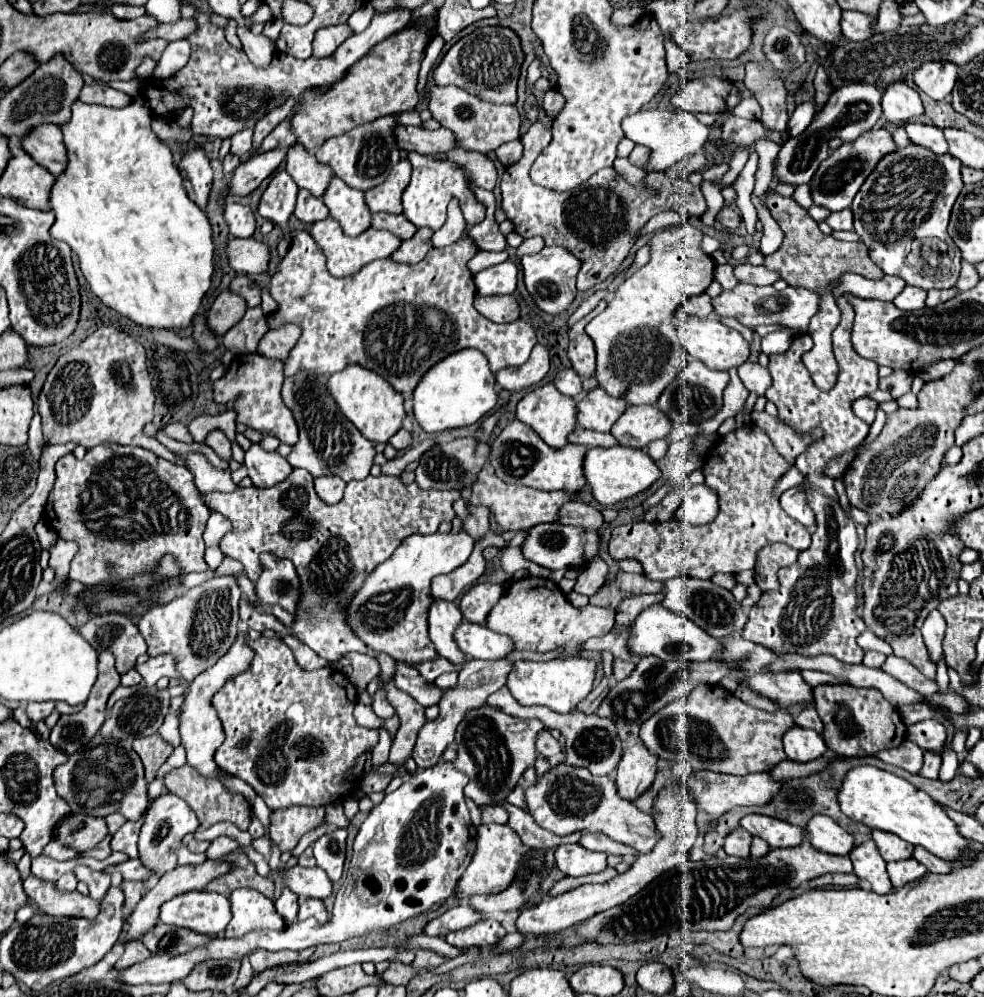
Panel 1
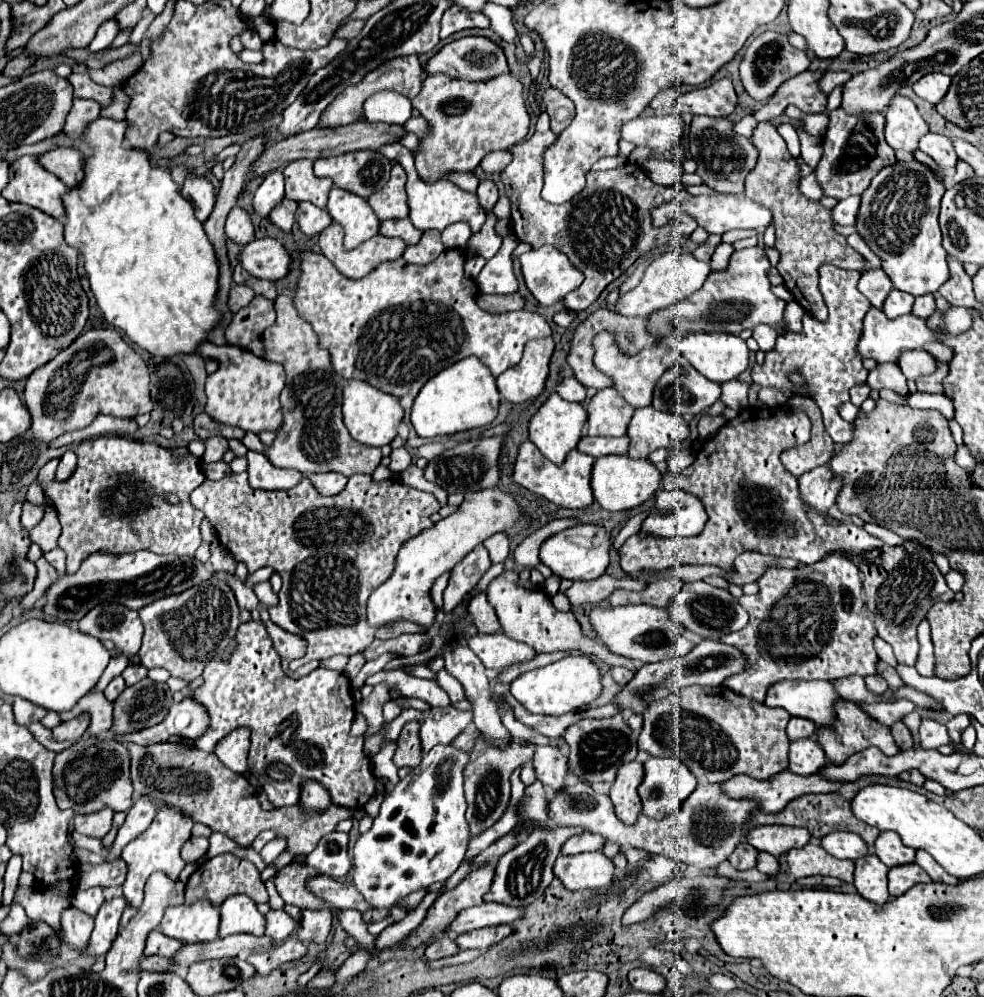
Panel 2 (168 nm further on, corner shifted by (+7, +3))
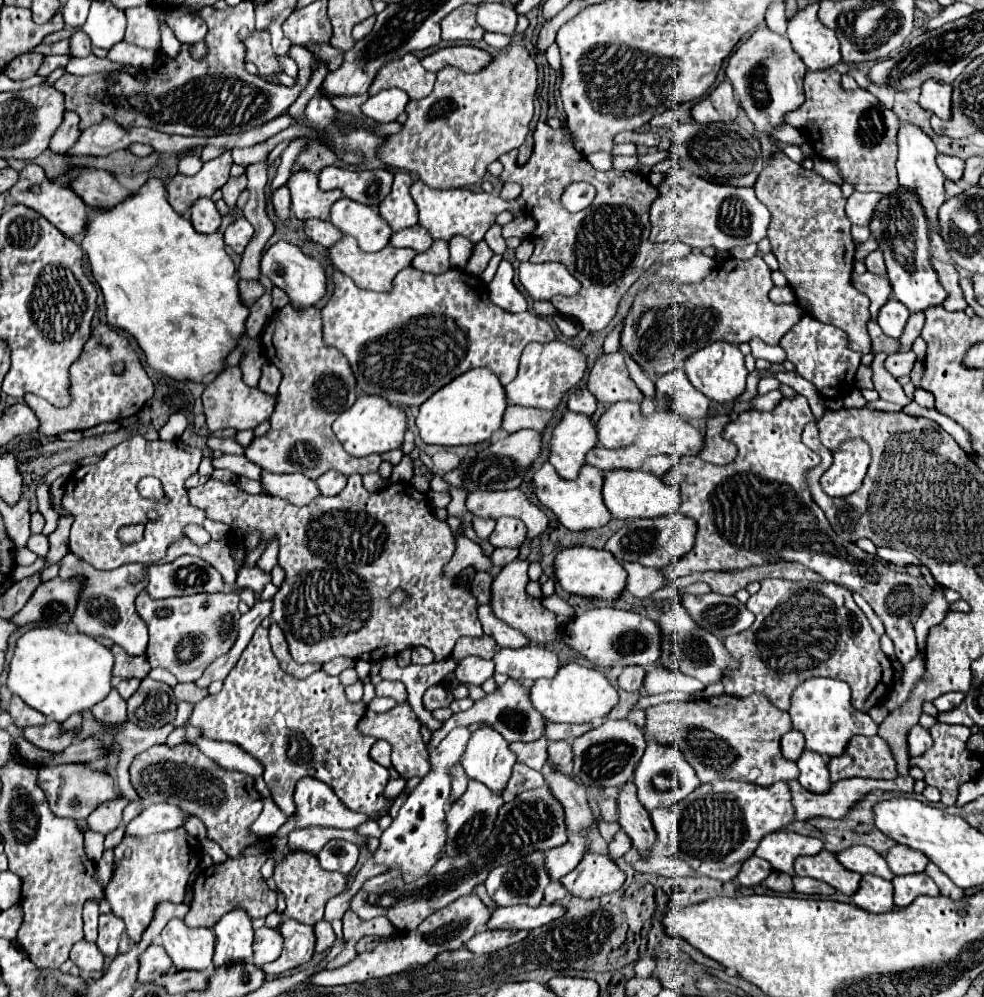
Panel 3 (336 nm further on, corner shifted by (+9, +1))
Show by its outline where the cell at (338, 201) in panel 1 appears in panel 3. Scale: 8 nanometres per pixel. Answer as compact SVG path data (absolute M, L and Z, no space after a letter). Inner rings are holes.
M340 197L330 211L330 221L344 233L352 235L358 241L362 251L374 253L388 245L392 229L388 223L368 205L356 203L348 197Z

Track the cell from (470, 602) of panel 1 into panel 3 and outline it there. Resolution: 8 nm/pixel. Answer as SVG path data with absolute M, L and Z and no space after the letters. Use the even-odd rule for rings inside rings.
M478 605L478 619L484 627L484 633L490 635L500 647L524 647L528 641L512 627L508 627L502 619L498 619L488 605Z

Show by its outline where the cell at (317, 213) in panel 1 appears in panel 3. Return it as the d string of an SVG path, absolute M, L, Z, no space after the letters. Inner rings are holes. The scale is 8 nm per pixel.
M306 219L304 231L314 243L320 243L324 247L330 247L342 237L342 233L330 221L322 221L322 219Z

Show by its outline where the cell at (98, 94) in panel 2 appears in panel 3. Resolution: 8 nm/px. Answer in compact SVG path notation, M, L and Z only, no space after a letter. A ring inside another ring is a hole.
M242 1L236 7L202 7L196 15L208 25L204 39L208 53L202 59L194 59L190 53L192 45L182 43L176 57L168 57L166 53L158 55L154 63L154 75L148 75L146 81L122 73L116 75L118 83L114 87L104 87L102 75L76 77L64 73L54 83L54 87L64 93L66 109L80 115L82 129L100 123L106 115L108 119L120 123L124 129L150 127L160 133L212 137L244 133L286 113L310 81L314 63L312 51L300 45L290 47L288 57L298 63L298 77L294 79L292 87L266 81L260 75L252 75L244 69L245 46L238 34L241 27L249 27L251 31L255 28L255 8L250 1Z

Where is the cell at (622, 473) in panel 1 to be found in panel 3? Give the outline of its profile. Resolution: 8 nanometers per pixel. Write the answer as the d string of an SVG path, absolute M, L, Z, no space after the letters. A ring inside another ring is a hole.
M612 469L604 471L604 487L602 487L604 505L616 519L636 519L636 517L660 517L668 513L676 513L680 509L680 497L678 489L664 483L660 477L656 477L650 471L636 469Z

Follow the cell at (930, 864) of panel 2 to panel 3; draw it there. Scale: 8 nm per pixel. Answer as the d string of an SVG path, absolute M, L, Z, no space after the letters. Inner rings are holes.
M928 863L928 865L926 865L926 873L934 879L934 883L938 885L938 889L940 889L942 895L952 897L952 899L960 899L960 897L964 895L964 891L962 891L960 887L956 887L956 885L954 885L934 863Z

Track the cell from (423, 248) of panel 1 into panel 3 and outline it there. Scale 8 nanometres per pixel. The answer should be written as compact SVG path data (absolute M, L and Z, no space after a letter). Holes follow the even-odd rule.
M442 239L434 241L428 251L422 251L414 257L412 267L420 269L420 271L426 271L426 273L444 273L444 271L448 271L448 267L450 267L448 243L444 243Z

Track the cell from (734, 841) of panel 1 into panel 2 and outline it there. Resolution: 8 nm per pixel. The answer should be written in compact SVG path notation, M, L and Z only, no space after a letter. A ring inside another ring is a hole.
M744 841L744 843L740 843L740 845L734 849L734 853L730 855L728 861L730 861L738 871L746 871L746 869L756 867L756 857L758 857L758 851Z

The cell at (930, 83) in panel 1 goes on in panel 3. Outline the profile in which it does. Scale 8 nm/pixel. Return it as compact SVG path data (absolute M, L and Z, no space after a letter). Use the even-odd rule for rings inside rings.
M928 79L920 87L918 105L928 109L928 111L934 111L934 115L938 115L940 119L948 119L950 97L952 97L952 85L940 83L936 79Z

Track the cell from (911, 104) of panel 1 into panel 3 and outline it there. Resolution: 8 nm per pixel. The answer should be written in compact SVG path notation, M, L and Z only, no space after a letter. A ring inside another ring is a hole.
M900 123L898 129L898 181L902 187L916 189L920 201L924 203L924 213L928 215L930 227L938 227L938 207L944 203L944 175L936 165L936 145L934 141L914 123Z

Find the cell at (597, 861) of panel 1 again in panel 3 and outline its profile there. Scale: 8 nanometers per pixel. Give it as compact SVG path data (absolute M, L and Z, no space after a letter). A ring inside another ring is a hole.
M586 853L578 867L564 875L560 883L568 889L568 893L582 899L592 899L618 891L624 879L626 875L606 855Z

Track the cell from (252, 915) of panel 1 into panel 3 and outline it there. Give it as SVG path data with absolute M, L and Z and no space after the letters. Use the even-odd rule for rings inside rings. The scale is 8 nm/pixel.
M232 909L226 913L216 925L216 953L214 965L228 965L228 963L242 963L252 959L252 941L254 929L252 919L244 909Z

